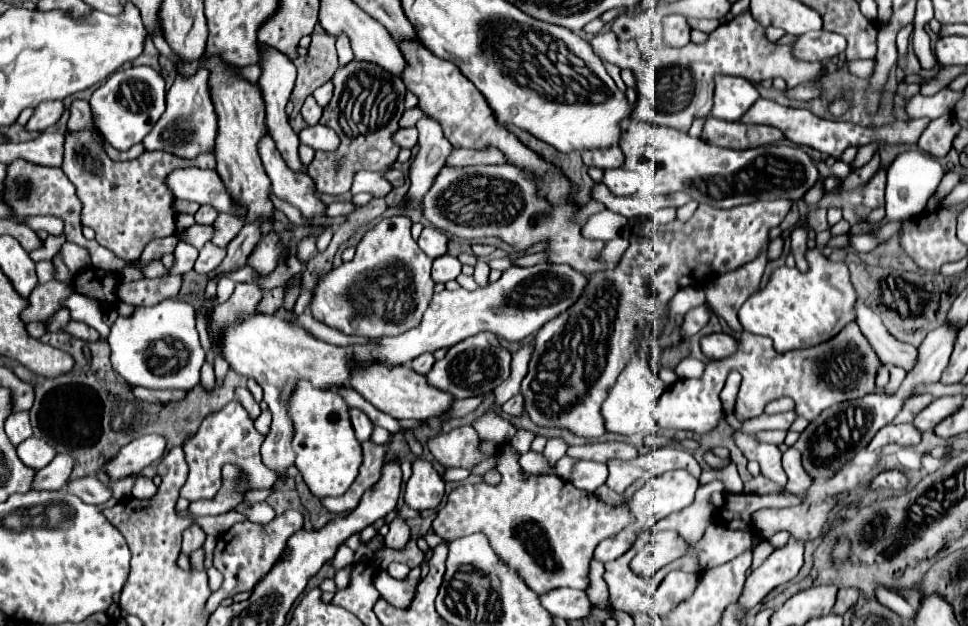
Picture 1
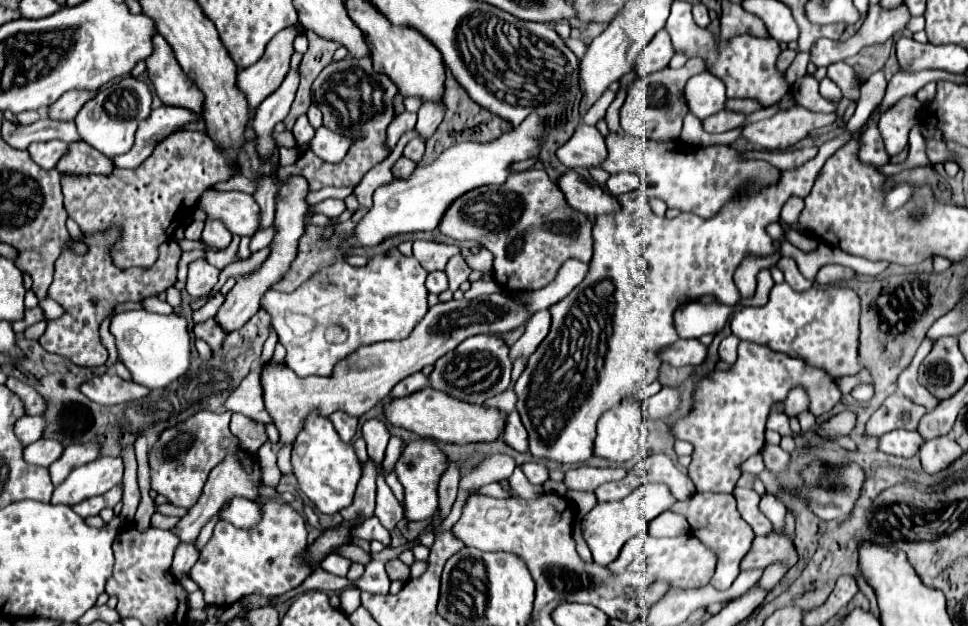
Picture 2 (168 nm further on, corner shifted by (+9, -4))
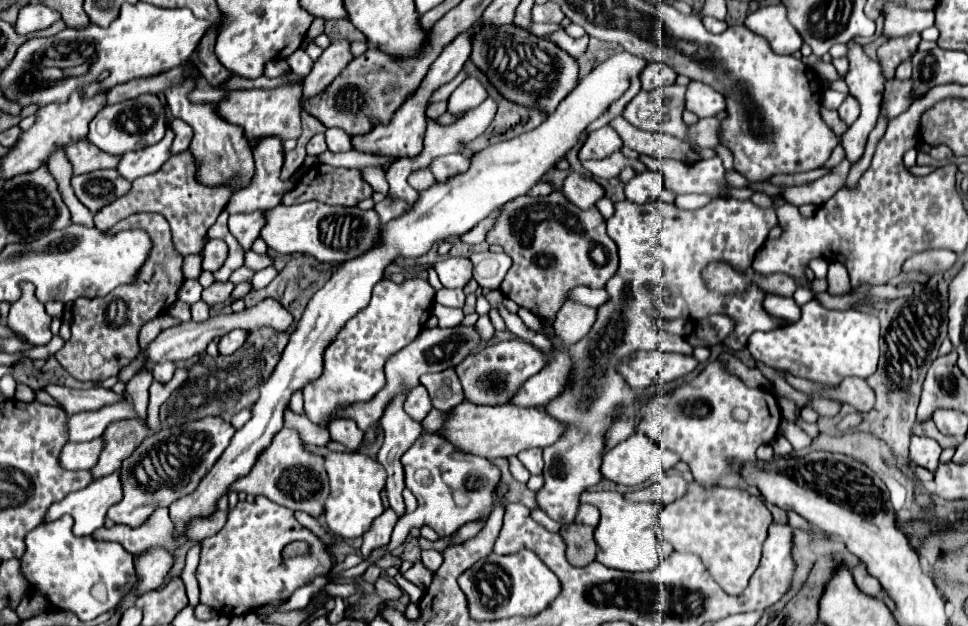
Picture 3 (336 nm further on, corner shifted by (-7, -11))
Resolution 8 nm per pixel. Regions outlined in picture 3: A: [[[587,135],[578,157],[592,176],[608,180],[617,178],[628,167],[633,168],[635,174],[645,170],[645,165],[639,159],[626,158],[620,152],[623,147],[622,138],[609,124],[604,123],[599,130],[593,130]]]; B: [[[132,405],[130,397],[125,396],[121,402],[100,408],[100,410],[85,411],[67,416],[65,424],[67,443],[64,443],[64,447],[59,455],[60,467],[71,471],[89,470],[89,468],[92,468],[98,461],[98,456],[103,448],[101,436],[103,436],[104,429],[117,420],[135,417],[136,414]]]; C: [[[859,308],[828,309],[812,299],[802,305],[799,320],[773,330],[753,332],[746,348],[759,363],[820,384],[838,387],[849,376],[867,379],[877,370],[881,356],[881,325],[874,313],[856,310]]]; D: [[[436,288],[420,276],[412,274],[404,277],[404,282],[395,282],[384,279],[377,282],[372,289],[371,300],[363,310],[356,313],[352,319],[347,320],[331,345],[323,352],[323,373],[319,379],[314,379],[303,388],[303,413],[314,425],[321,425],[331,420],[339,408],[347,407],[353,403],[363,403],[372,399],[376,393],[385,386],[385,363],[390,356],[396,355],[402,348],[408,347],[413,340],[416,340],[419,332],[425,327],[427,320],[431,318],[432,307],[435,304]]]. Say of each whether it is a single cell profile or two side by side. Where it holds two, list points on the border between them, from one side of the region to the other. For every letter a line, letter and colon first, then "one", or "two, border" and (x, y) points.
A: two, border (619, 151), (615, 151), (605, 157), (581, 161)
B: two, border (100, 438), (96, 437), (87, 441), (67, 443)
C: one
D: one

